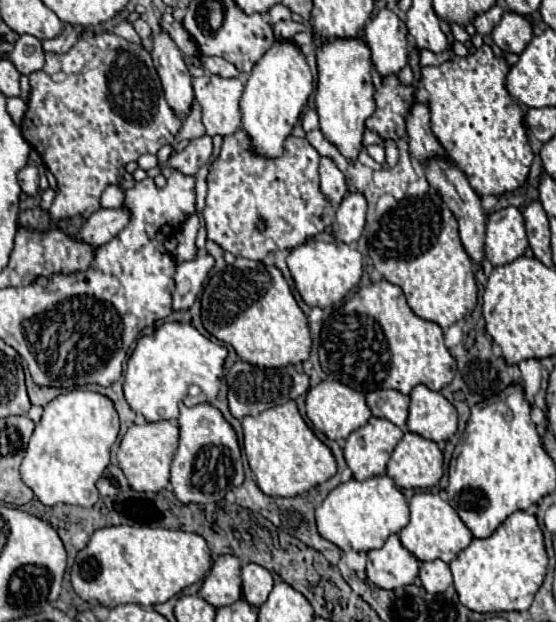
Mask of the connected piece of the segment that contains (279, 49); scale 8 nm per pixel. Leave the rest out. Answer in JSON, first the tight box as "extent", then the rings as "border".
{"extent":[239,41,313,157],"border":[[[275,41],[275,45],[261,57],[247,77],[239,107],[241,127],[249,137],[253,153],[263,157],[281,157],[283,143],[299,121],[301,111],[313,91],[313,77],[299,47],[291,41]]]}

